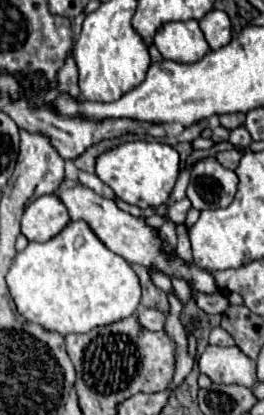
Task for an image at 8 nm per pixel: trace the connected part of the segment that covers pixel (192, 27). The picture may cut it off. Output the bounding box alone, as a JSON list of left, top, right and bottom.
[154,20,210,62]

